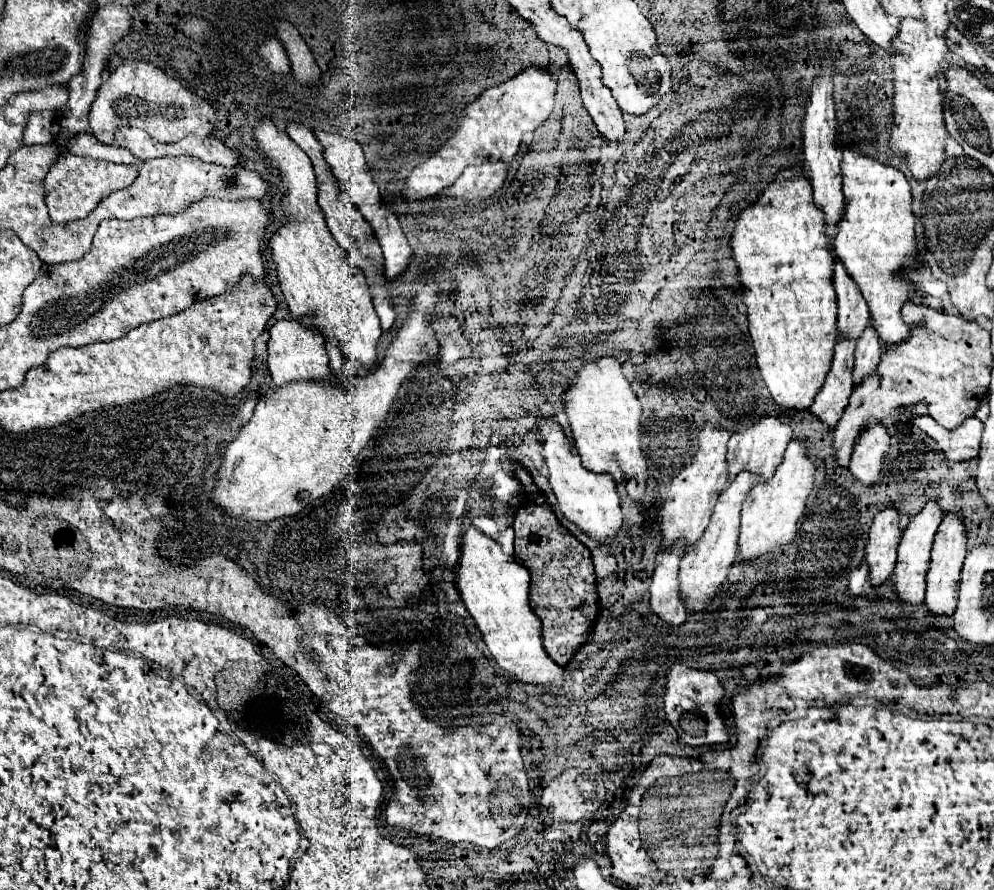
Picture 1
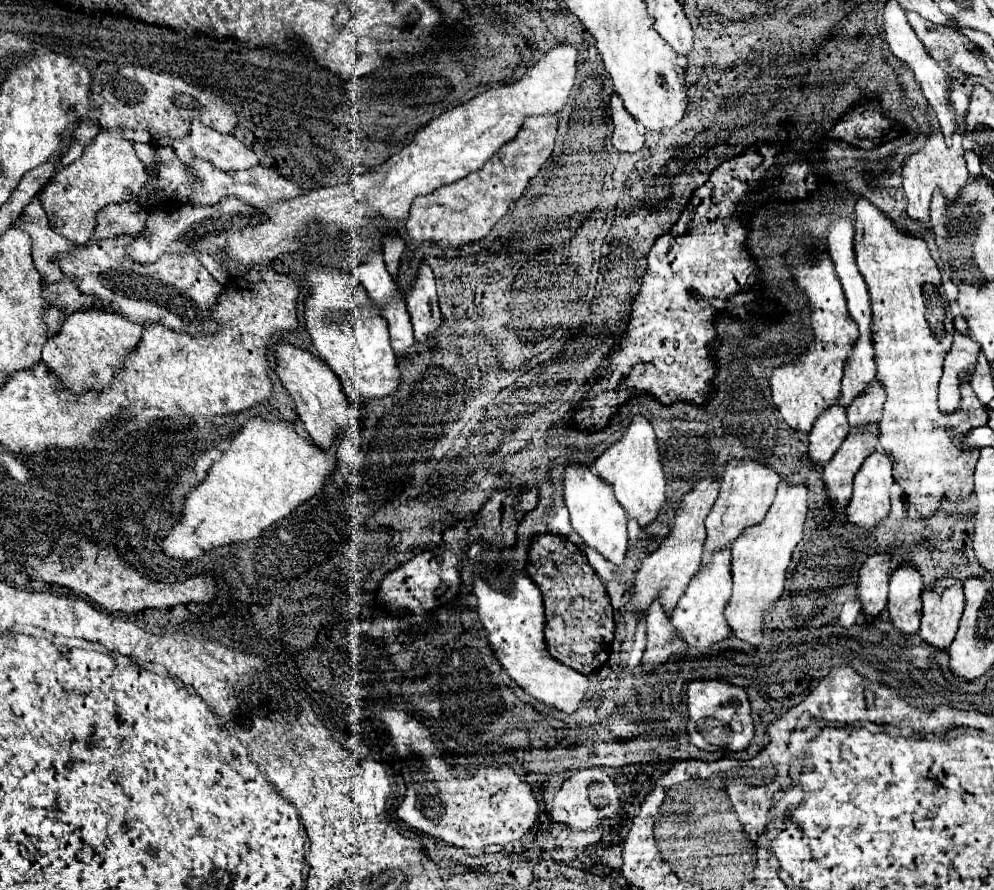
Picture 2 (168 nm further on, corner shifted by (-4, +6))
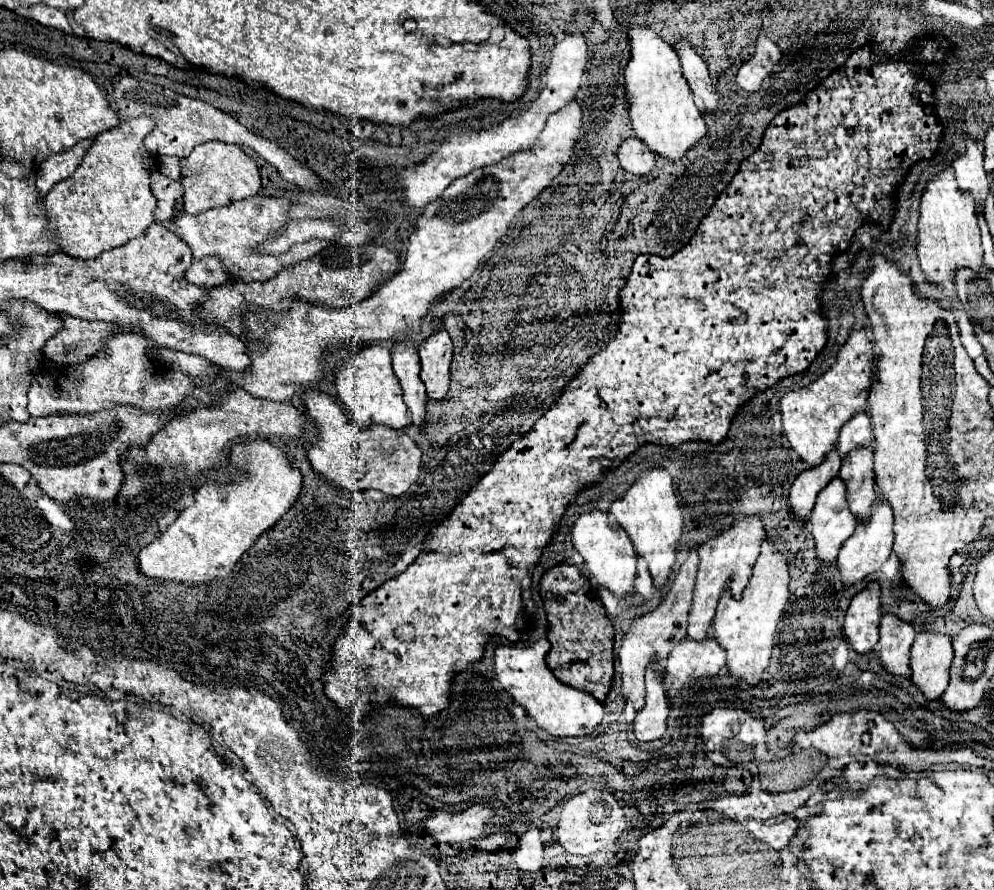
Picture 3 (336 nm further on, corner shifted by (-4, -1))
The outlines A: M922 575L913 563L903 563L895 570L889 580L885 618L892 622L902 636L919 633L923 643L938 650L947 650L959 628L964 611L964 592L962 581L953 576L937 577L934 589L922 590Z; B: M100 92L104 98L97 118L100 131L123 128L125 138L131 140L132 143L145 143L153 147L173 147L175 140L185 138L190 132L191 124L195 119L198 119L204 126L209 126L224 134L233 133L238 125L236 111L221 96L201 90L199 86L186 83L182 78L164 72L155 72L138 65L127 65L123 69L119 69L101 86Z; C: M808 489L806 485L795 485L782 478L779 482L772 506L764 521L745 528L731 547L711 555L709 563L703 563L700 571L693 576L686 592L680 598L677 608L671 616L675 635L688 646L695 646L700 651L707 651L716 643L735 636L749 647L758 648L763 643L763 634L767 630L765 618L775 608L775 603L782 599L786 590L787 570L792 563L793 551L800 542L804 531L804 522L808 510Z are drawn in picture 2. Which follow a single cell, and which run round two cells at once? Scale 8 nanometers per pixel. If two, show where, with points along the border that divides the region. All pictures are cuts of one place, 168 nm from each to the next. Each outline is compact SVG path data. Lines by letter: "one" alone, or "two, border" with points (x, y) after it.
A: two, border (921, 592), (920, 612), (919, 632)
B: one
C: two, border (731, 547), (729, 563), (730, 592), (722, 612), (731, 634)

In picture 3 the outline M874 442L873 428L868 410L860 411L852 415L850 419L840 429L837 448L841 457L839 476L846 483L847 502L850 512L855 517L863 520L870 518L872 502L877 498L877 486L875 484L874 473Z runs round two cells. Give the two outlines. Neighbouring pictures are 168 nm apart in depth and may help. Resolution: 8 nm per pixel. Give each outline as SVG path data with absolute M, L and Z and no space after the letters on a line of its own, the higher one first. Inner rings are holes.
M868 410L852 415L840 429L837 448L841 458L856 447L872 447L874 442L873 428Z
M859 446L847 453L841 458L839 476L846 483L851 514L868 520L872 502L877 498L873 448Z

